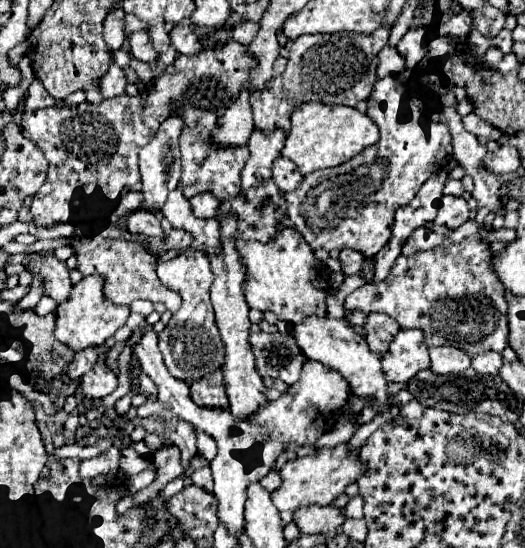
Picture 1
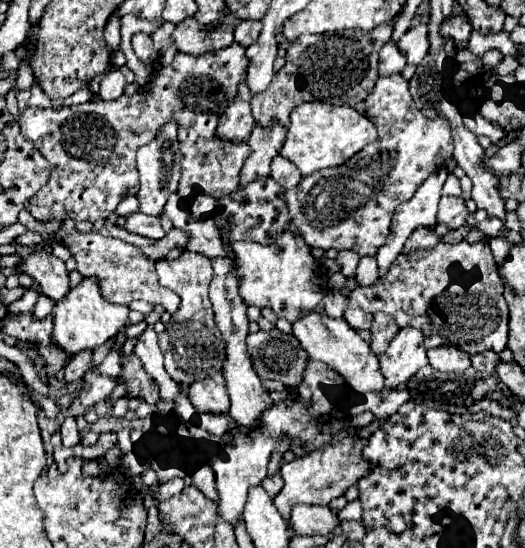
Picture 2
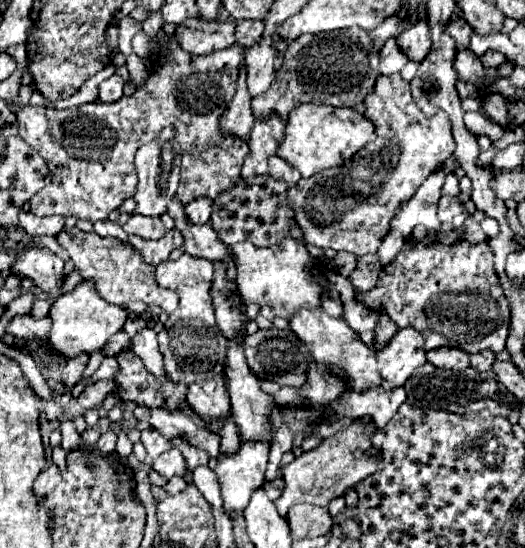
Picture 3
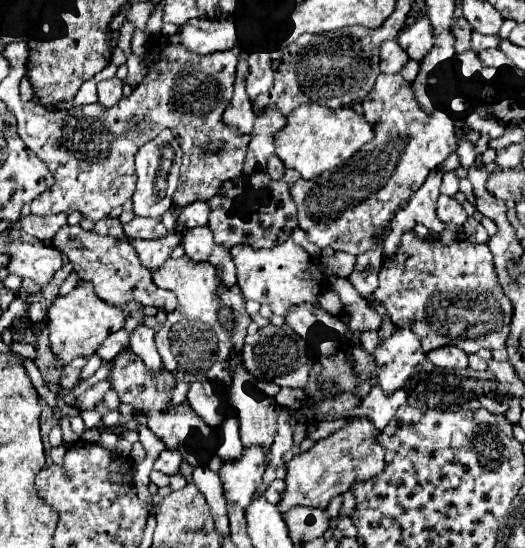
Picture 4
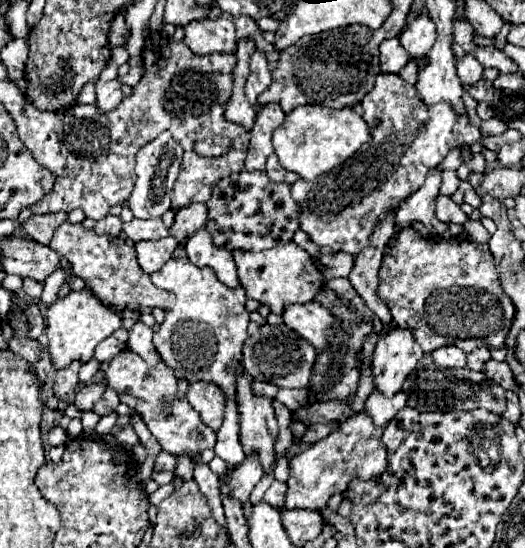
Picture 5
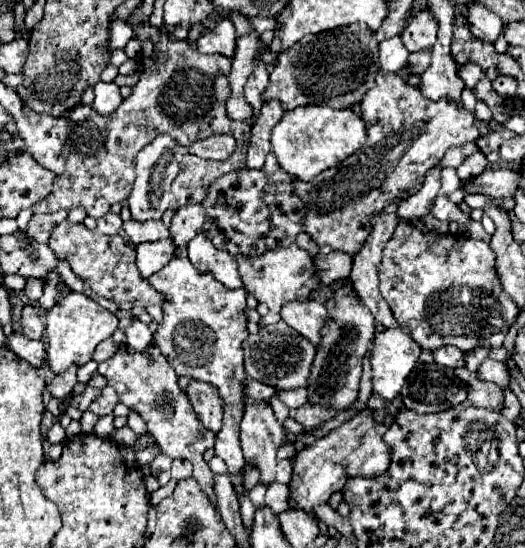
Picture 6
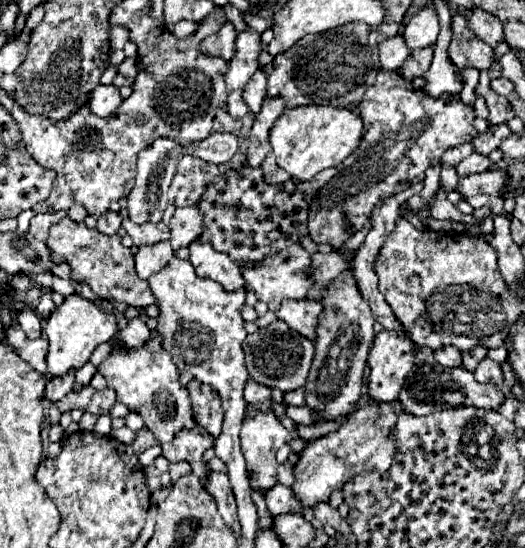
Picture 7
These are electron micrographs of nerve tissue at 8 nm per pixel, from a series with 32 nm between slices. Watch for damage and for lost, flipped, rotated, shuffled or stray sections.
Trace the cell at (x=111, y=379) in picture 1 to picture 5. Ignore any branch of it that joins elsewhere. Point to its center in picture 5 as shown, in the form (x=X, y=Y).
(x=88, y=398)

